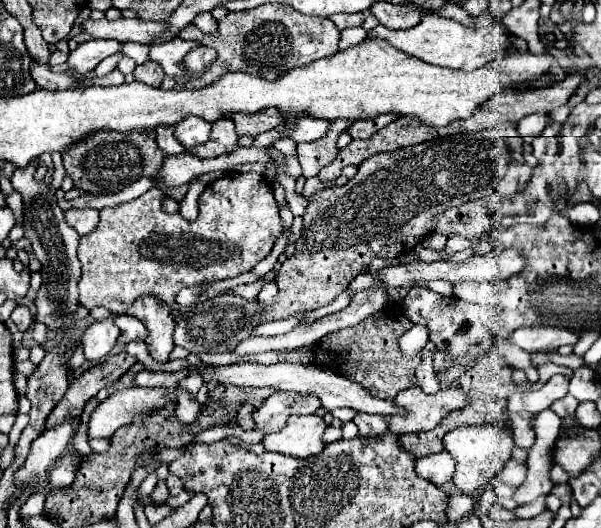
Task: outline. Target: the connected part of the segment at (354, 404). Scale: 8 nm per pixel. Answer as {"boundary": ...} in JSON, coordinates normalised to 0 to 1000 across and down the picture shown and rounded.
{"boundary":[[[398,688],[398,691],[361,695],[361,699],[344,695],[341,703],[334,703],[334,710],[338,710],[341,722],[364,722],[364,725],[374,725],[374,729],[398,729],[398,733],[421,729],[421,733],[454,733],[461,741],[521,744],[521,748],[531,748],[534,767],[544,778],[554,778],[561,771],[581,771],[581,775],[591,775],[591,778],[631,782],[631,786],[647,786],[647,782],[661,782],[664,778],[664,771],[657,771],[654,759],[624,756],[604,733],[597,733],[597,725],[587,725],[577,714],[551,706],[551,703],[544,703],[537,695],[507,695],[507,691],[494,691],[494,688],[458,688],[458,691]]]}

